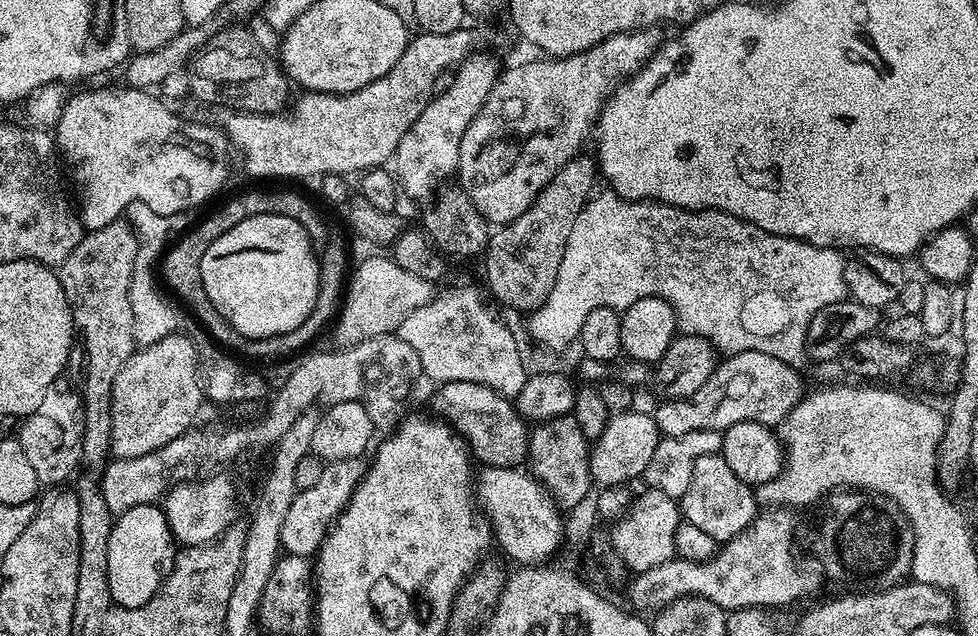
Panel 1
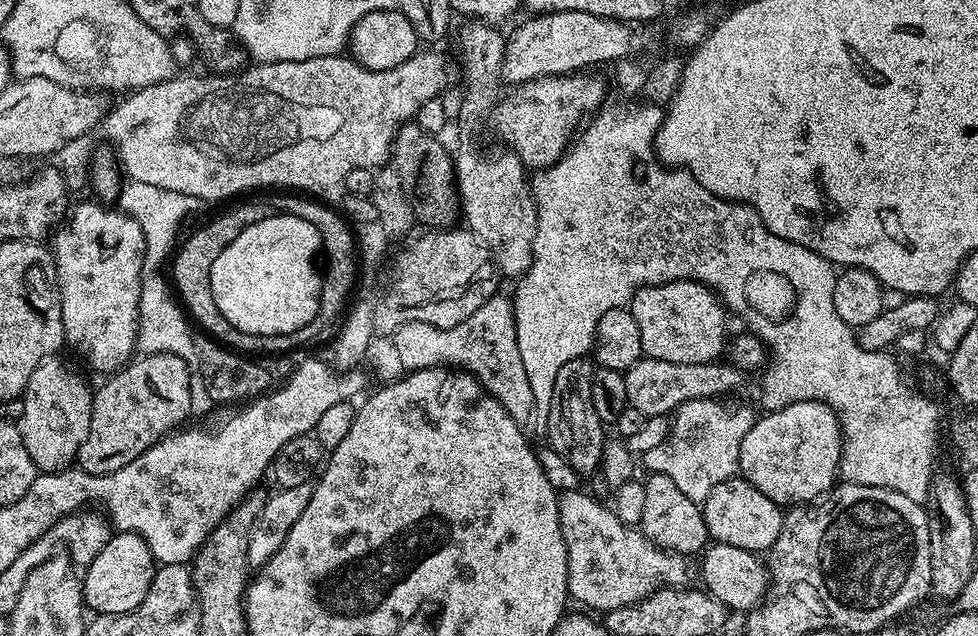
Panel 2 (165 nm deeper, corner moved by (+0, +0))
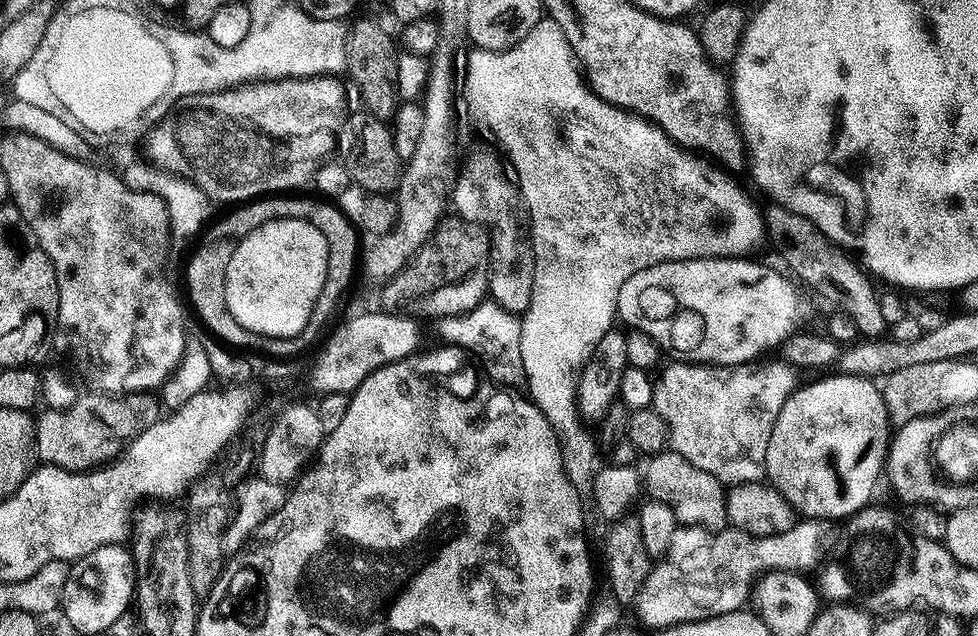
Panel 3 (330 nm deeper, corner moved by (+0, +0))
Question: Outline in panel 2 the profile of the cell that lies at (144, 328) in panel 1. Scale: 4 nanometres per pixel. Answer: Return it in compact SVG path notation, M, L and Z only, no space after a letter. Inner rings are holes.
M128 180L120 189L118 208L130 218L134 218L138 226L142 226L144 235L144 257L140 275L140 301L138 302L140 321L136 331L137 349L146 356L174 354L183 360L195 361L196 336L194 331L192 332L193 325L170 287L170 280L166 275L166 261L177 247L178 237L181 235L180 223L191 212L202 208L202 201L190 194L180 194L178 190L166 190L162 186L152 186L150 182Z

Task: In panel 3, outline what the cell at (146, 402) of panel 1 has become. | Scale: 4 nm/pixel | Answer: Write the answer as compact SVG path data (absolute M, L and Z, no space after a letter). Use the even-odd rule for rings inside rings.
M148 392L82 395L65 410L45 410L36 420L37 457L68 472L95 470L113 460L162 416L162 404Z

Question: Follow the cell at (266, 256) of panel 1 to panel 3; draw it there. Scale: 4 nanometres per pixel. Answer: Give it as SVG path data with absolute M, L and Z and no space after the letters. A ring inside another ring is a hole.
M281 218L267 221L252 233L236 240L236 249L226 270L226 306L246 330L259 336L293 336L310 322L310 314L322 294L322 282L328 277L326 238L305 220Z

